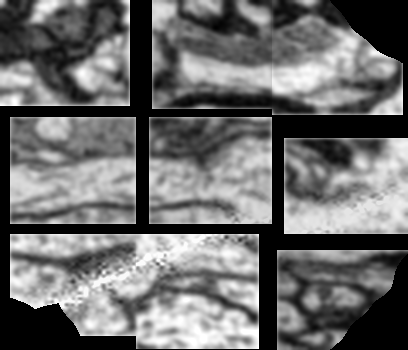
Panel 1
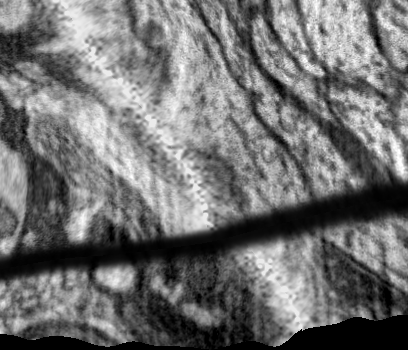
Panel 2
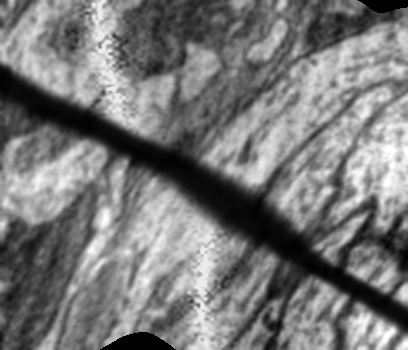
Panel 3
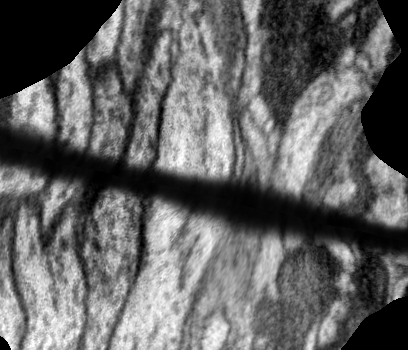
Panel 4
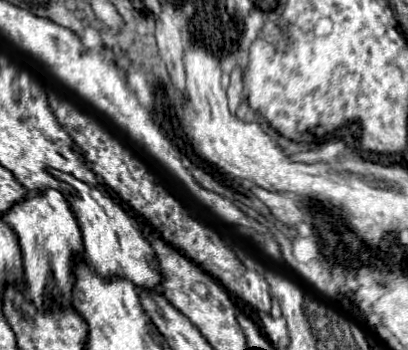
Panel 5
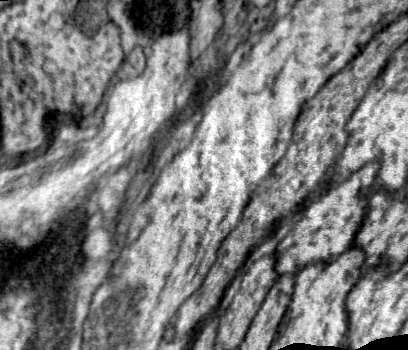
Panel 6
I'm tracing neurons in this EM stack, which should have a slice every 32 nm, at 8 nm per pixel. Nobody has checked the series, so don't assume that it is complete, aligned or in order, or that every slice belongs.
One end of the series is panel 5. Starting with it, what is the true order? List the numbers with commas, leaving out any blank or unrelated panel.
5, 6, 3, 4, 2, 1

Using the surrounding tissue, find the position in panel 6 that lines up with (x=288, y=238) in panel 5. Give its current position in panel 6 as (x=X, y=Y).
(x=114, y=225)

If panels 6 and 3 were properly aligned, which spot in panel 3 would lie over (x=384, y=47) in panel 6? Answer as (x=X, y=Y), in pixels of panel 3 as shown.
(x=369, y=103)

